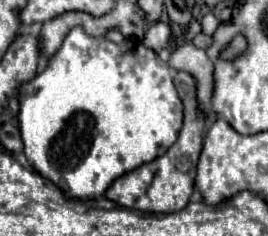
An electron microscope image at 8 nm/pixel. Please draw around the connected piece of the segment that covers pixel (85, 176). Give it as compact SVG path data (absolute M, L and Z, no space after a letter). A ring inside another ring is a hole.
M76 26L68 32L68 36L64 38L62 46L58 48L58 52L48 60L46 68L36 74L32 80L20 84L20 90L18 90L18 98L20 98L20 110L18 110L18 130L20 130L20 136L22 136L22 142L24 142L24 154L28 158L28 162L32 164L32 168L44 176L44 178L52 178L52 182L60 188L64 188L66 184L66 196L72 196L72 198L98 198L106 192L106 188L116 180L120 178L122 174L146 164L146 162L152 162L154 158L162 156L178 138L180 134L180 128L182 128L182 102L178 98L178 92L174 88L174 82L172 82L172 74L170 74L170 66L168 62L160 60L158 54L154 50L148 50L140 40L134 40L134 38L126 38L122 40L120 44L114 44L112 40L108 40L106 36L90 36L84 32L84 28ZM82 146L88 146L88 150L84 152Z

